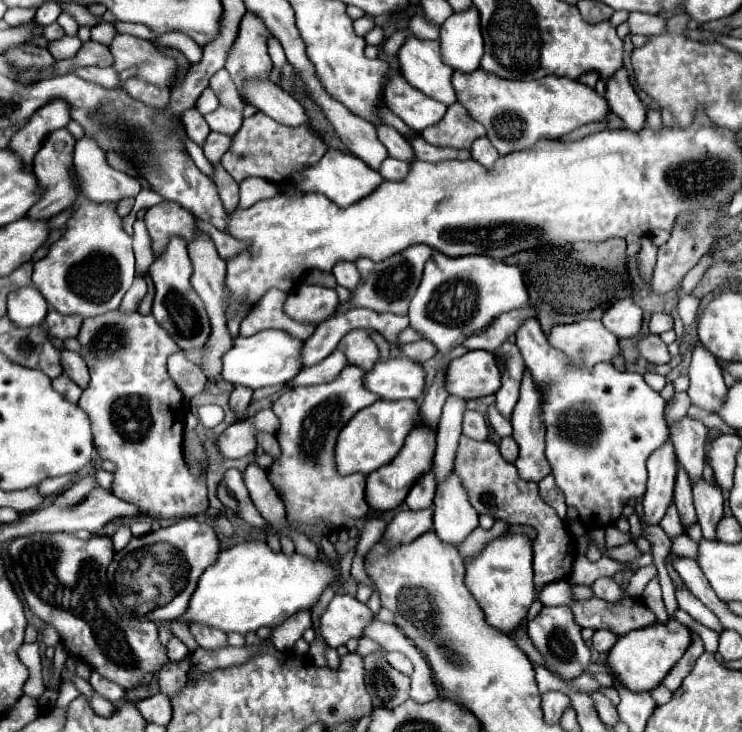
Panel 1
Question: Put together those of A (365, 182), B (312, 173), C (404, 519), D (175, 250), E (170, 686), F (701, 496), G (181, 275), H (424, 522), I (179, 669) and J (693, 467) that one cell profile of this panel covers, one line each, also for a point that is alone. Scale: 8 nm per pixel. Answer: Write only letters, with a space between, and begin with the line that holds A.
A B
C H
D G
E I
F
J

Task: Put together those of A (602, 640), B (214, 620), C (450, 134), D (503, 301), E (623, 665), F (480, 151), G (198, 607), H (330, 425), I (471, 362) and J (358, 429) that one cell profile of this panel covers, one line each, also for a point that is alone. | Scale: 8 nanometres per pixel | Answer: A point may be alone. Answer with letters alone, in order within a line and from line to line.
A
B G
C
D
E
F
H
I
J

